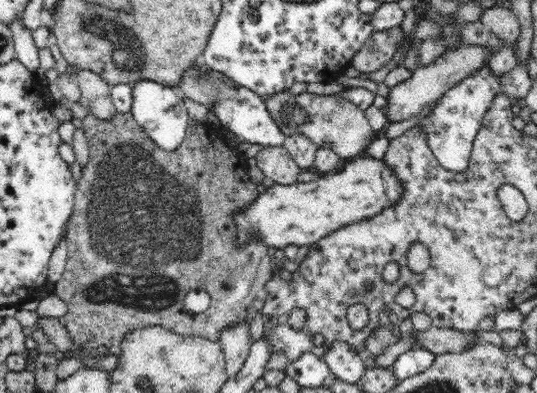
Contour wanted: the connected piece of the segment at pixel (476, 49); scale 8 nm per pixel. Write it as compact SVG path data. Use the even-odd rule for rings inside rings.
M461 44L459 48L451 48L447 50L441 58L437 58L435 62L427 64L427 66L421 66L413 72L413 76L397 86L391 88L389 96L387 96L387 106L383 108L389 124L393 122L403 122L403 120L409 120L417 114L423 112L425 106L429 106L433 100L437 102L445 92L449 92L451 88L455 88L459 82L463 82L467 76L475 74L479 68L487 66L489 64L489 56L495 54L497 50L491 50L491 48L485 48L485 46L465 46Z

